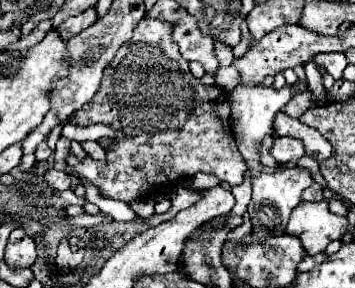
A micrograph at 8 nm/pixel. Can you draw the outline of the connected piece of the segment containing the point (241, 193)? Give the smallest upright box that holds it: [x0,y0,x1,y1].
[231,174,252,214]

